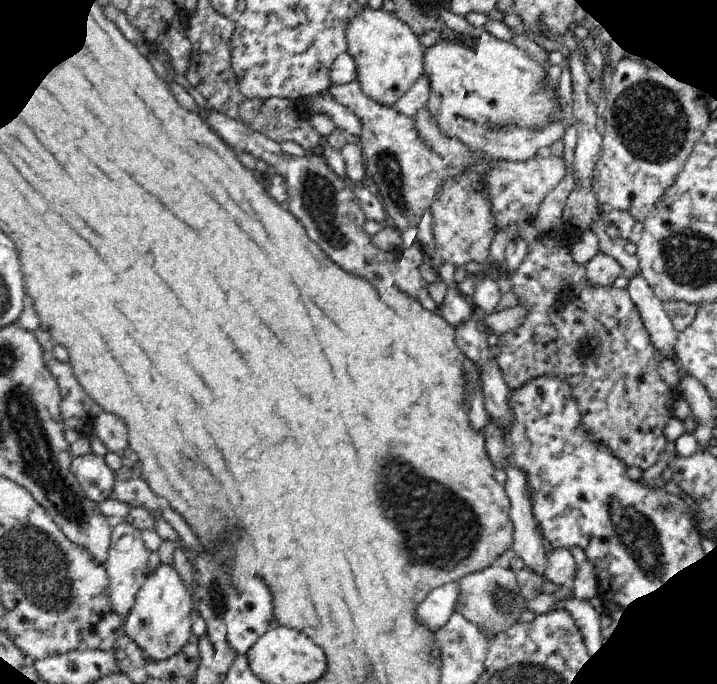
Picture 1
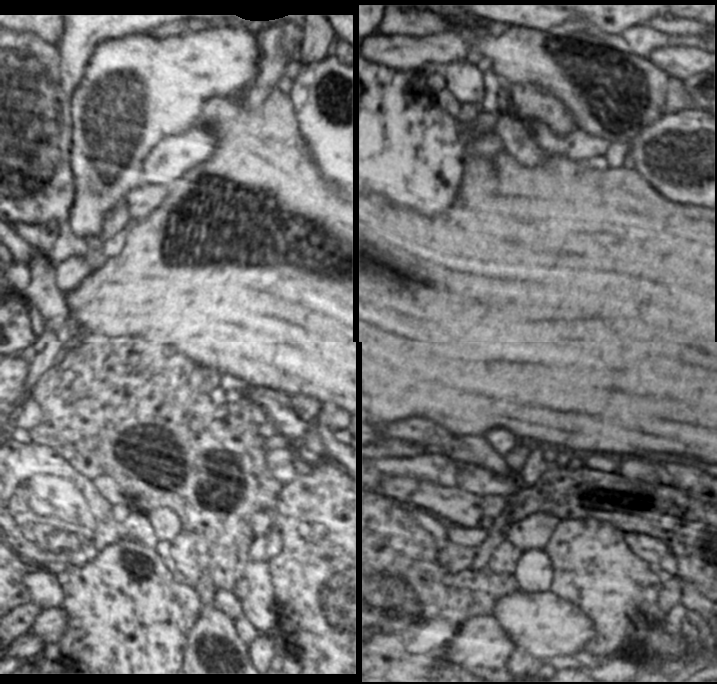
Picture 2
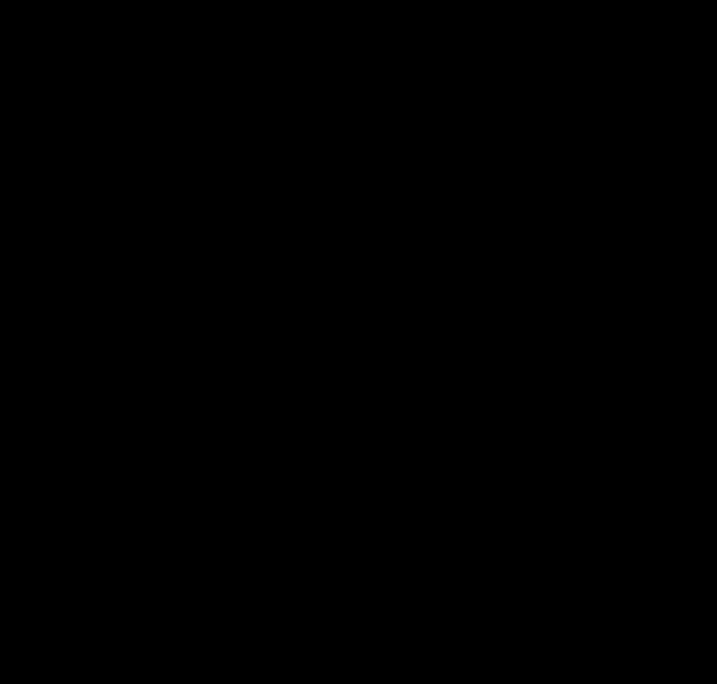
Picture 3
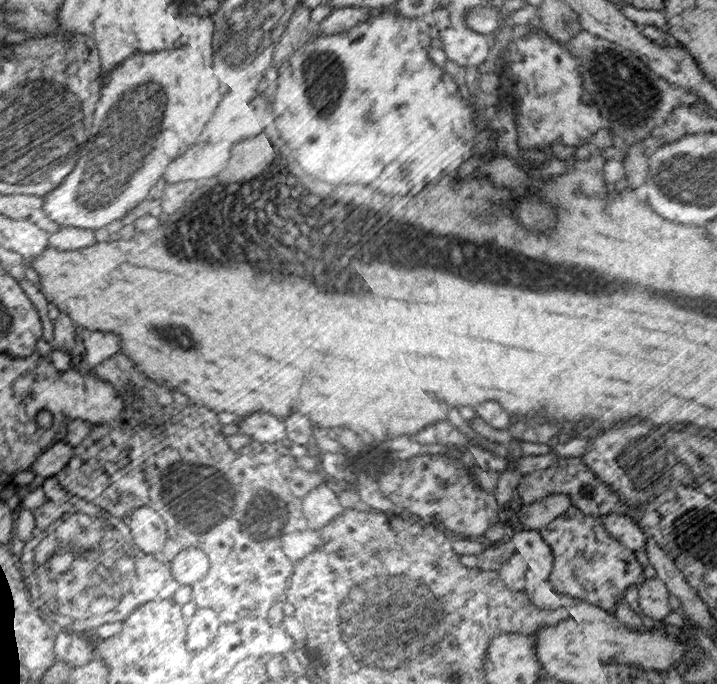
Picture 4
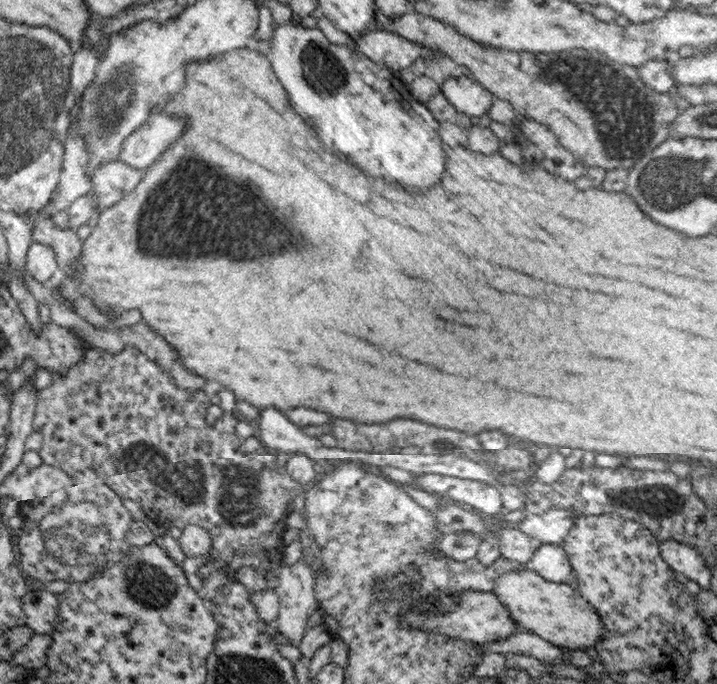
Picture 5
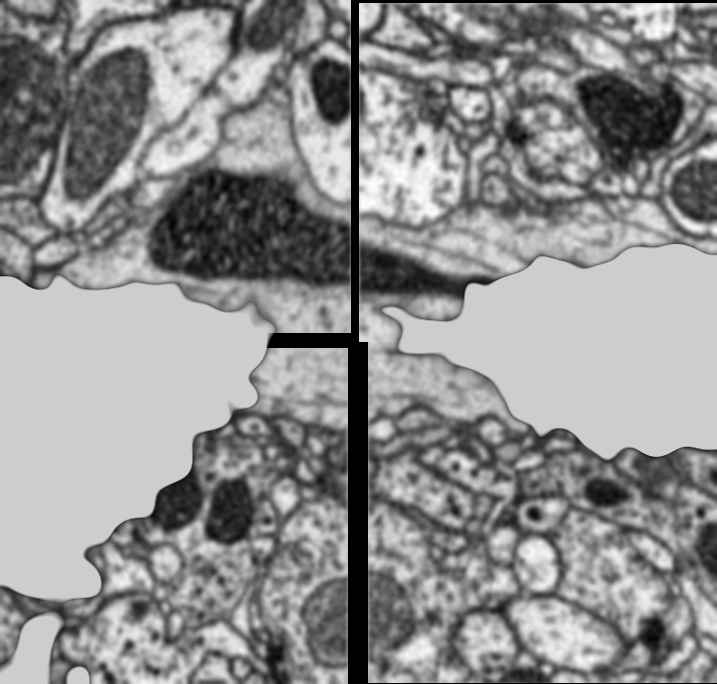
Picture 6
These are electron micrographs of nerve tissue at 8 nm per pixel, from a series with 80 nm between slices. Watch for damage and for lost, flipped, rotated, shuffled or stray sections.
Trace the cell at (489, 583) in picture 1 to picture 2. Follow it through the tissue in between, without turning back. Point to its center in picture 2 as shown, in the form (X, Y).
(143, 202)

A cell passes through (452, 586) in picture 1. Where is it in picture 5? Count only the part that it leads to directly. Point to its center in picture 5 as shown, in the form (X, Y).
(158, 133)

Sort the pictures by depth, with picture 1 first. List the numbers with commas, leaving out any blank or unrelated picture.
1, 5, 2, 6, 4

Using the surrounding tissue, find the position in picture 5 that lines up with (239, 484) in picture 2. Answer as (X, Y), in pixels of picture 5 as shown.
(266, 499)

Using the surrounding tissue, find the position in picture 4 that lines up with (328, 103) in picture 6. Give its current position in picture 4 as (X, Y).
(316, 85)

